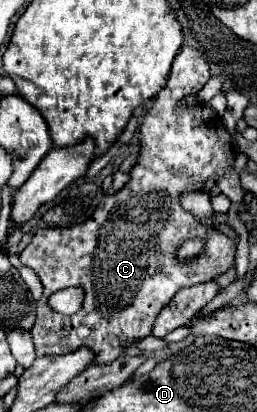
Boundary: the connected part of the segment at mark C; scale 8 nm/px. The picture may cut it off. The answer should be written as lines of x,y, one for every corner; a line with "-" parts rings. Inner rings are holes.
190,46
182,48
172,64
166,88
160,90
158,96
154,98
154,106
144,118
144,128
140,126
140,158
130,172
130,182
122,190
114,194
106,194
106,198
98,204
92,218
86,220
84,224
70,226
70,228
40,228
36,230
32,242
24,248
22,264
32,268
44,286
44,294
38,300
38,308
36,308
38,310
36,324
32,328
36,356
68,354
78,350
80,346
86,346
94,352
96,364
102,366
110,364
112,360
122,356
128,346
134,346
138,340
146,338
152,332
152,324
156,316
180,288
214,280
234,264
236,244
226,234
220,234
218,230
198,224
194,216
182,210
178,202
182,192
202,190
208,178
218,176
234,166
232,136
224,130
222,120
216,112
200,104
184,110
174,108
180,98
188,94
198,94
198,90
204,88
208,78
210,72
204,56
196,48
-
194,236
206,240
206,252
200,256
200,260
192,260
190,264
180,264
176,260
176,250
184,240
-
70,286
80,286
84,290
82,308
72,316
54,314
52,308
48,306
48,298
54,292
-
84,324
88,326
86,338
80,336
80,326

